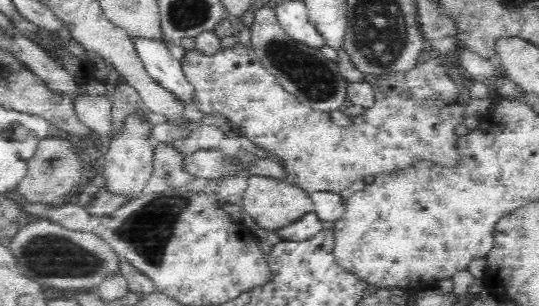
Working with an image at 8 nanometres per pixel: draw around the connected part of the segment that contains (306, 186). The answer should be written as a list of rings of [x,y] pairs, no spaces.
[[[236,45],[227,49],[220,49],[216,51],[212,56],[202,55],[200,51],[187,51],[187,53],[179,60],[182,63],[183,71],[187,76],[190,83],[194,85],[196,94],[195,102],[197,102],[196,108],[200,112],[210,112],[210,110],[215,109],[220,113],[229,116],[232,120],[239,122],[243,126],[243,132],[245,132],[245,137],[253,142],[257,146],[267,149],[272,152],[272,154],[277,154],[282,158],[282,163],[284,168],[289,172],[290,177],[287,178],[289,183],[296,185],[300,190],[302,190],[307,195],[314,190],[330,190],[332,192],[340,193],[345,195],[348,191],[352,190],[356,186],[362,184],[362,180],[366,176],[374,175],[380,170],[394,170],[396,166],[403,166],[406,163],[410,163],[412,159],[417,158],[430,158],[432,162],[454,162],[454,158],[458,158],[458,152],[454,148],[454,140],[456,135],[454,134],[454,127],[461,123],[463,118],[462,114],[465,110],[465,105],[462,104],[467,98],[467,93],[469,92],[470,82],[466,82],[464,87],[458,86],[447,74],[448,69],[438,57],[426,53],[422,53],[421,60],[418,61],[416,68],[409,70],[408,73],[395,74],[394,76],[378,78],[378,83],[375,87],[375,97],[376,102],[371,109],[365,109],[363,115],[365,116],[365,121],[359,125],[354,125],[353,127],[346,128],[341,127],[336,124],[330,116],[329,112],[322,112],[314,110],[313,107],[306,106],[302,104],[297,96],[294,96],[290,91],[286,90],[284,86],[281,86],[280,82],[277,82],[277,78],[273,76],[272,71],[265,69],[263,64],[259,61],[257,54],[253,49],[248,49],[248,47],[242,47]]]

